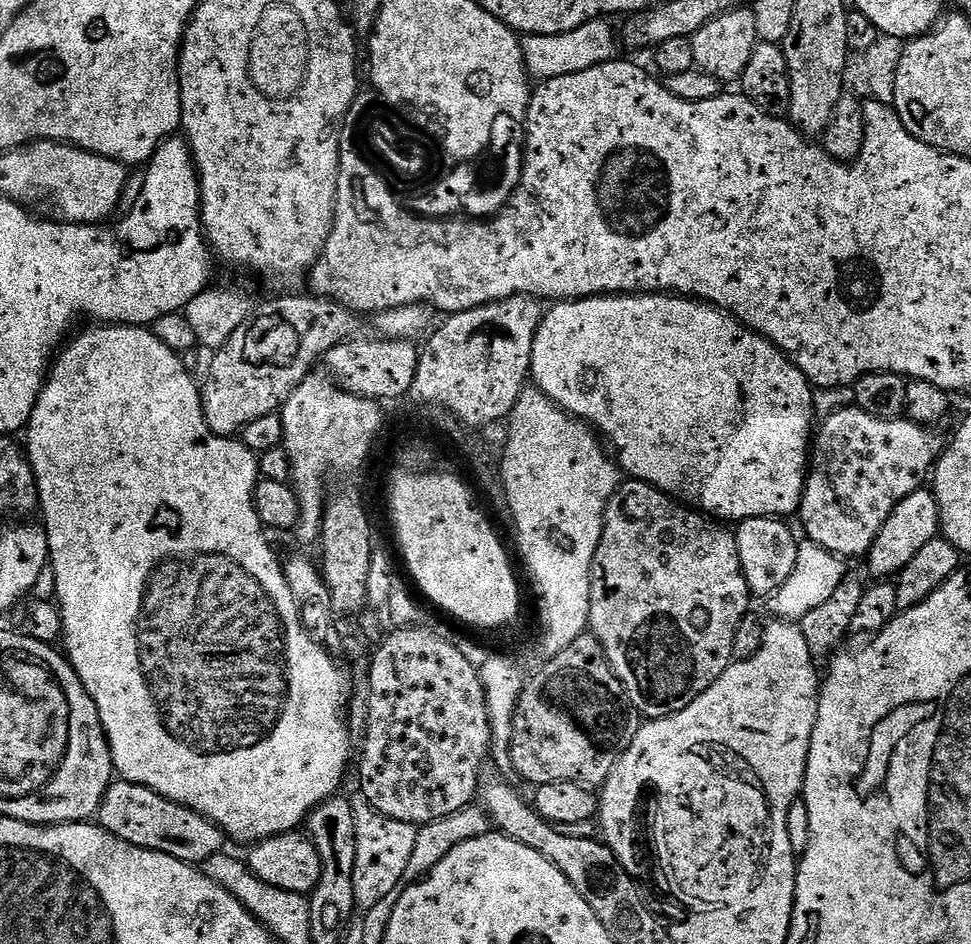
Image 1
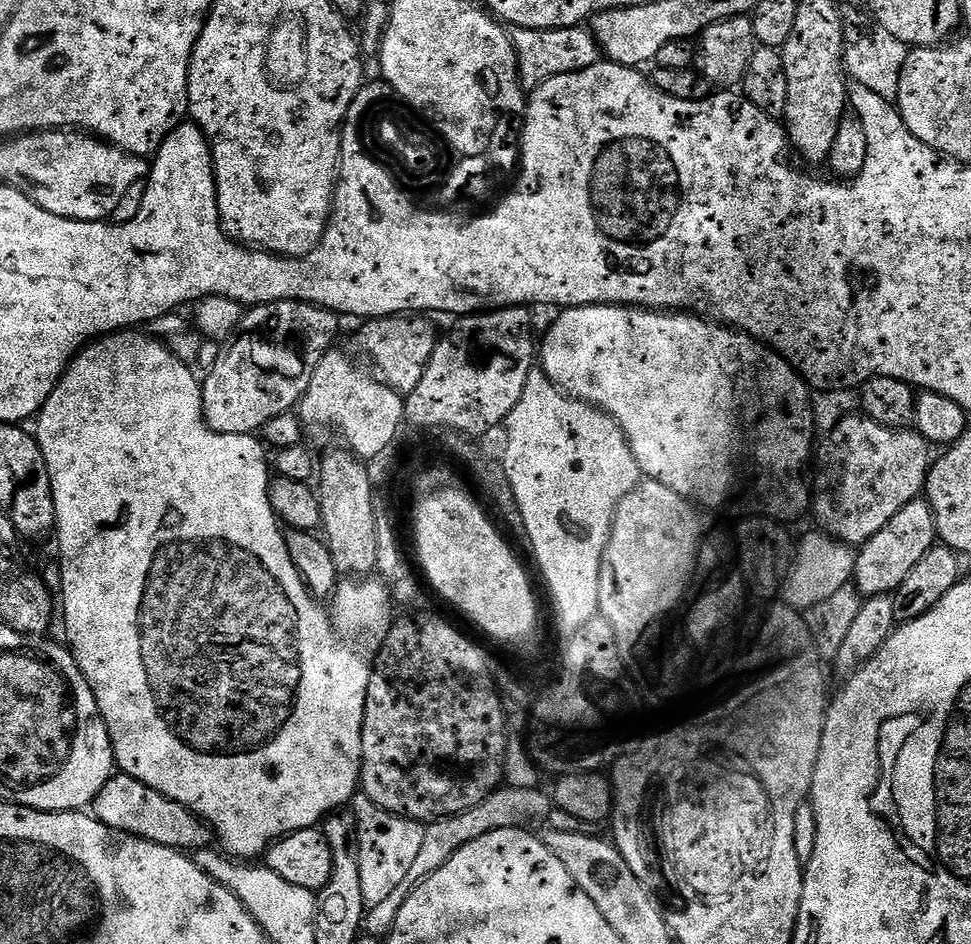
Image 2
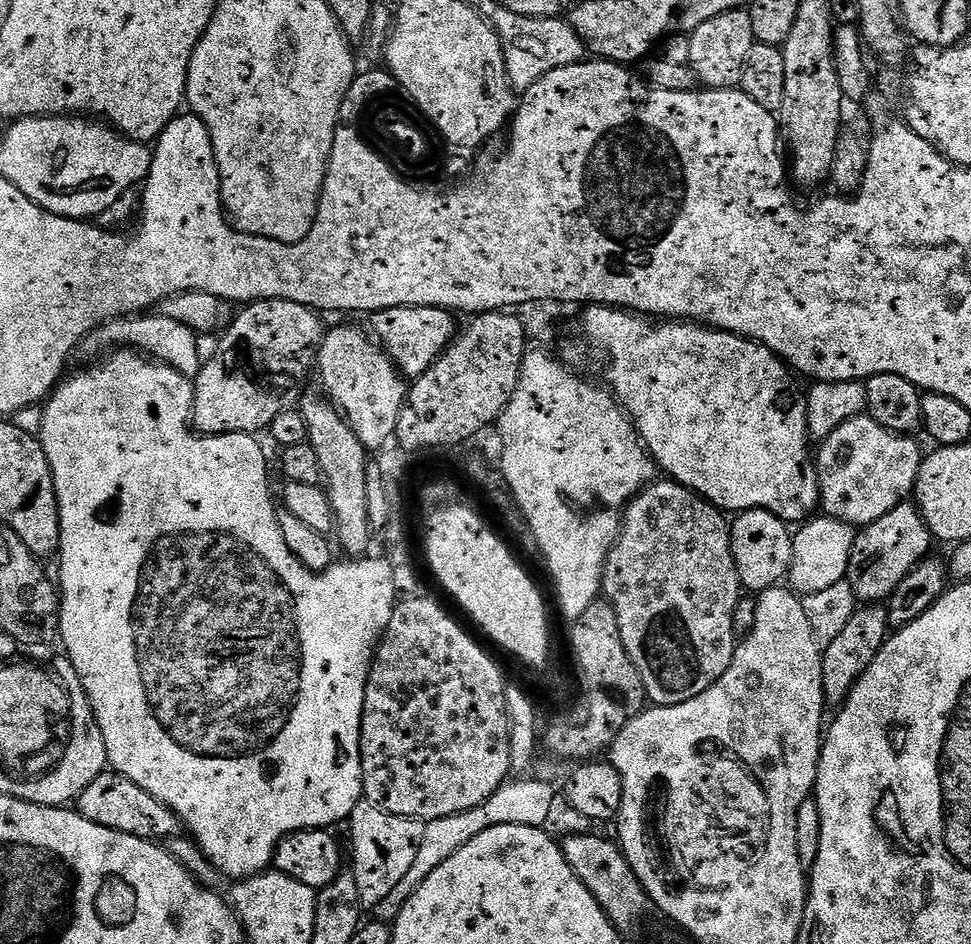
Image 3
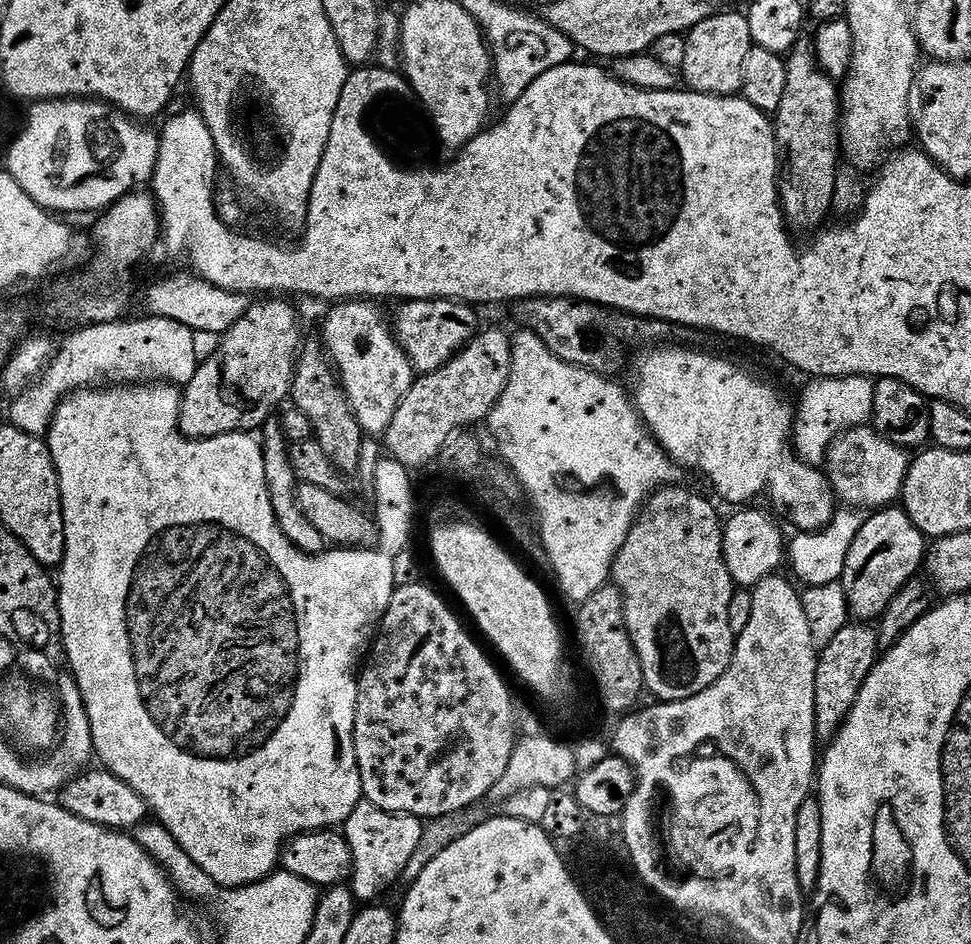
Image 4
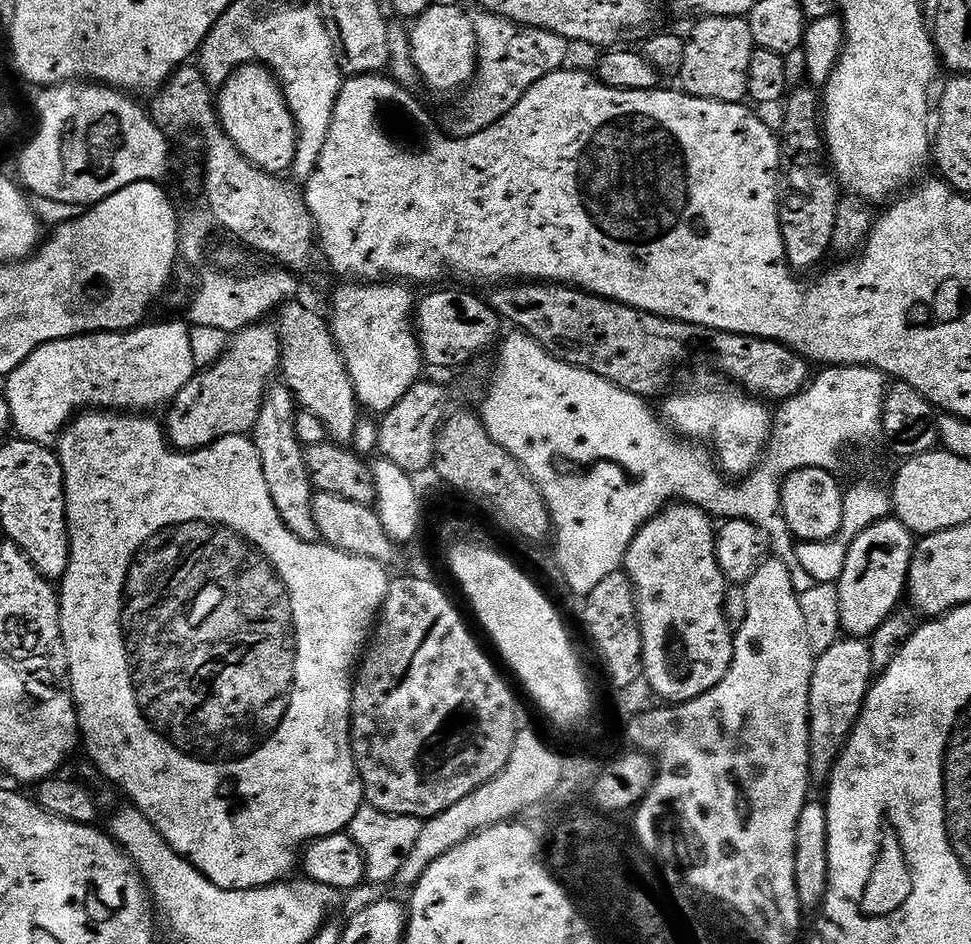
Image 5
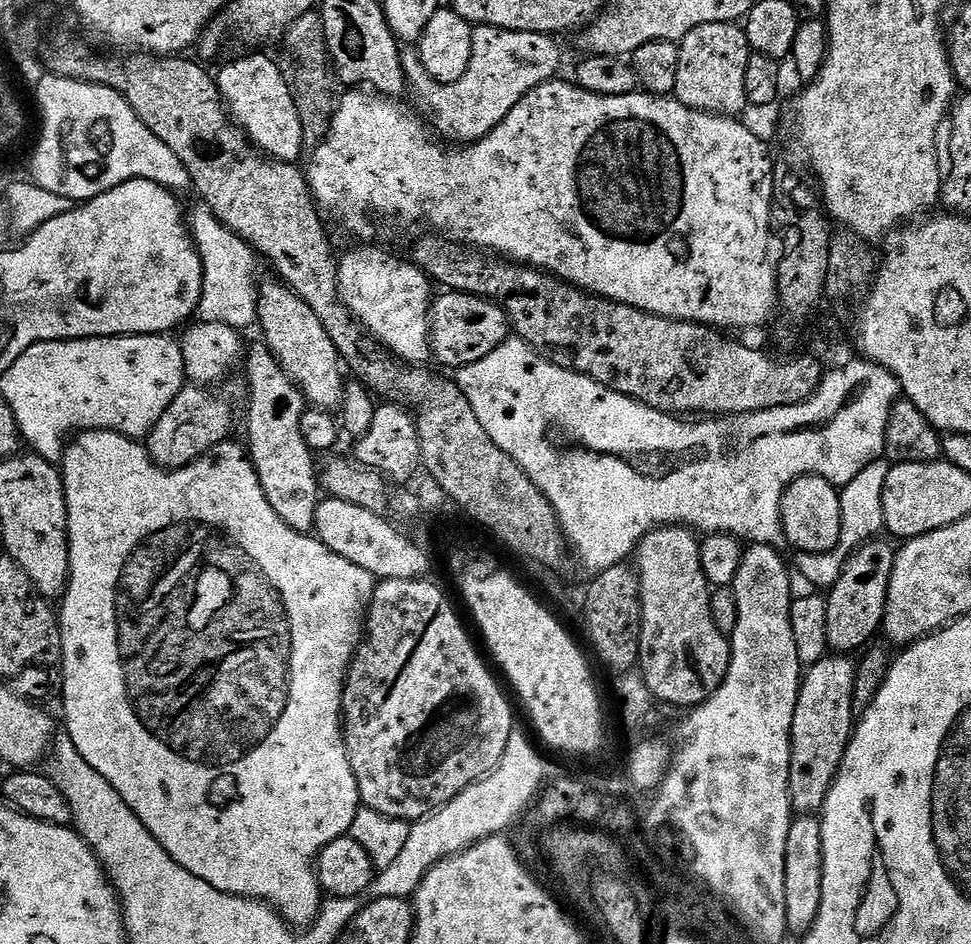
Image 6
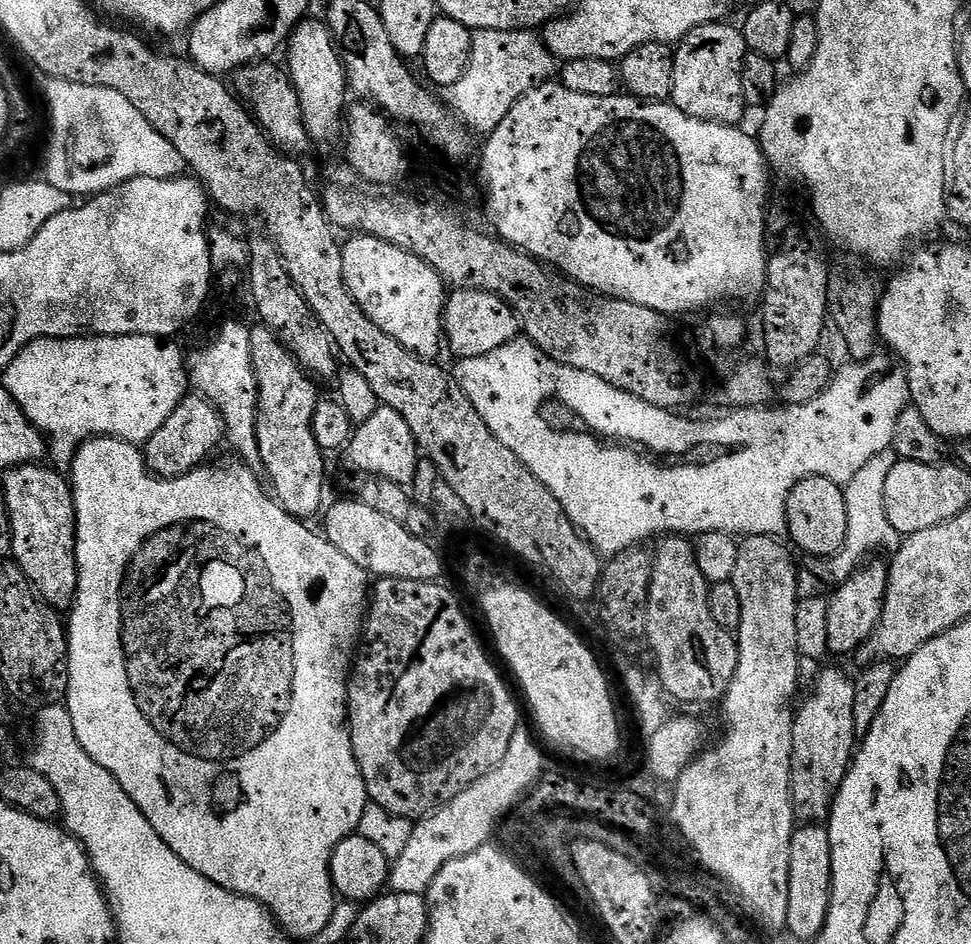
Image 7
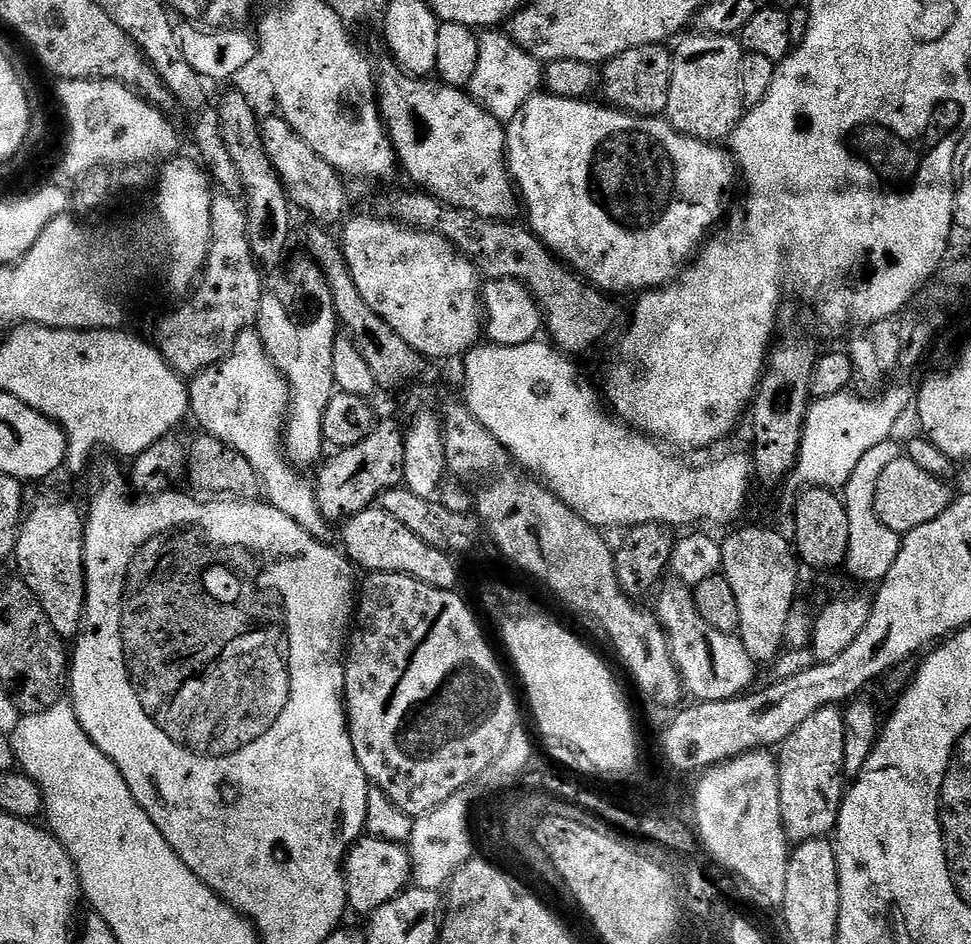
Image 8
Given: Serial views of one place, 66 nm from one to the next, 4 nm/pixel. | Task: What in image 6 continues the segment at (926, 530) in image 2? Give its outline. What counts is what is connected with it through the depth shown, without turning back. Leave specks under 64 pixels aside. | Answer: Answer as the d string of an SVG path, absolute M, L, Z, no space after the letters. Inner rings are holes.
M873 538L857 548L844 563L838 582L827 593L828 647L836 654L852 654L855 648L863 649L875 632L881 631L884 611L888 605L890 580L896 562L897 549L891 548L884 538Z

